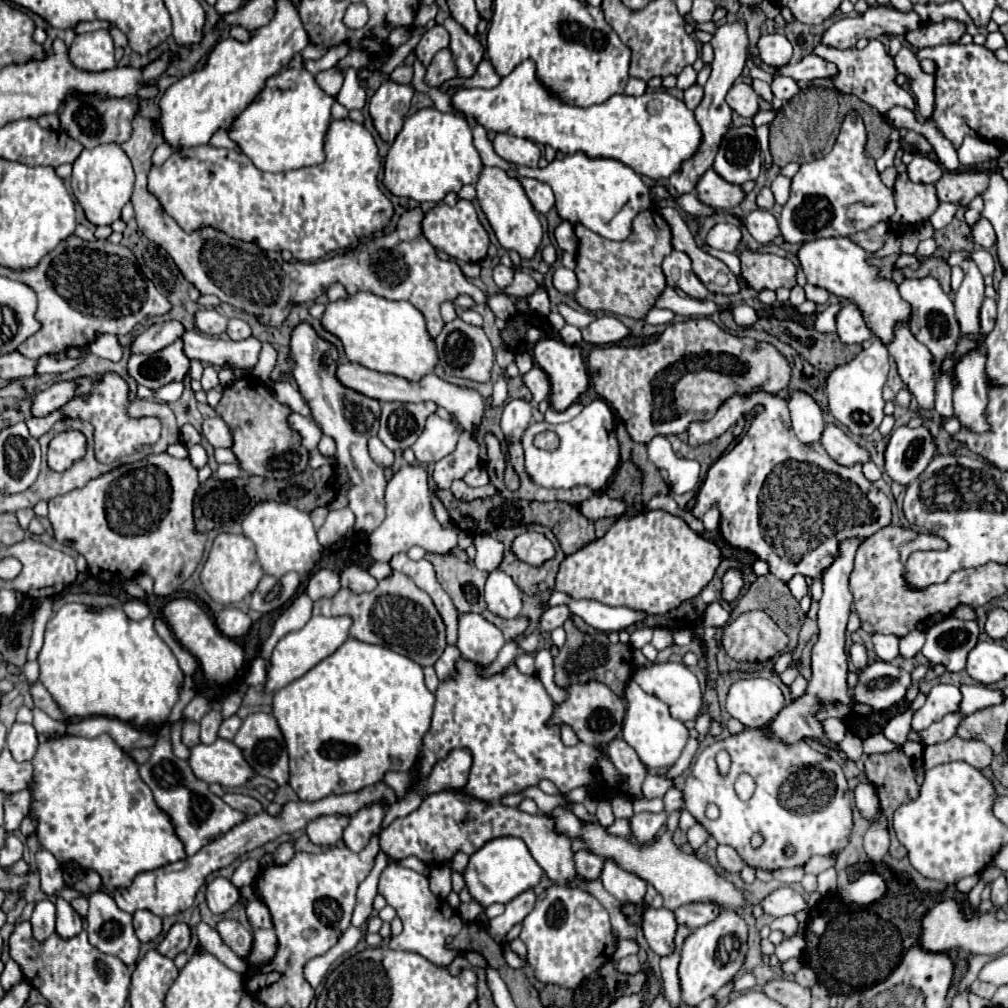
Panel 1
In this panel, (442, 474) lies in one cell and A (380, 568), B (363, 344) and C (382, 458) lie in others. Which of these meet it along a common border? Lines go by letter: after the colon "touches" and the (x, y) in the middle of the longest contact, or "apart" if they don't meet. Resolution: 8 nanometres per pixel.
A: apart
B: apart
C: apart

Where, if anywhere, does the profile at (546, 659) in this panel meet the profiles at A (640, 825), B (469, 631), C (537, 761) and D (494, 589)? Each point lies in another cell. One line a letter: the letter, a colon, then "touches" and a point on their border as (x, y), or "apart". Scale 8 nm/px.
A: apart
B: apart
C: touches (540, 681)
D: apart

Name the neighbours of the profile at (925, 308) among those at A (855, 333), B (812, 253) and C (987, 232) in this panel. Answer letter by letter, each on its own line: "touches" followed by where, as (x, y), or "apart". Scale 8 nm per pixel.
A: apart
B: touches (906, 302)
C: apart

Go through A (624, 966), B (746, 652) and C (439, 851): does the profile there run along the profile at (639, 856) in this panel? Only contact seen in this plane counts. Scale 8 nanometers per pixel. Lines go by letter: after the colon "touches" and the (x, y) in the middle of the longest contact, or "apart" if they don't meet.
A: apart
B: apart
C: touches (555, 828)

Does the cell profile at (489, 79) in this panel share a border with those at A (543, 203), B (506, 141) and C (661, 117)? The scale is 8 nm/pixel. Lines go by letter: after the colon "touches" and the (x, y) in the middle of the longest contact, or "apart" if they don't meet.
A: apart
B: apart
C: touches (484, 87)

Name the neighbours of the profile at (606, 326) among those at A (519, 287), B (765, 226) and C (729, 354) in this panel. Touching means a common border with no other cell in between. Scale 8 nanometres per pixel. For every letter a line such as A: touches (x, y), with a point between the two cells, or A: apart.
A: apart
B: apart
C: touches (606, 344)

